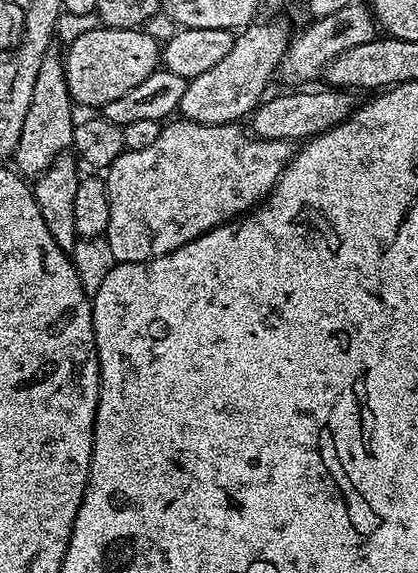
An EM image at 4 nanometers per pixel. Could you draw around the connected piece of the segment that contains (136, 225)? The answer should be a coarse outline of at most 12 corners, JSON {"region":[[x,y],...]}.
{"region":[[171,119],[105,169],[105,240],[144,264],[233,222],[294,157]]}

